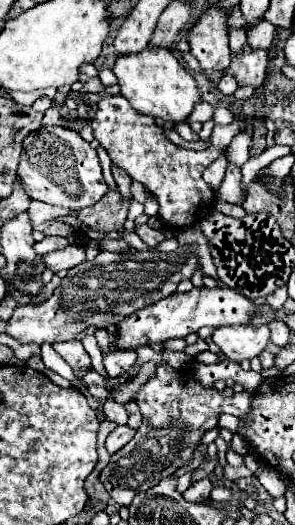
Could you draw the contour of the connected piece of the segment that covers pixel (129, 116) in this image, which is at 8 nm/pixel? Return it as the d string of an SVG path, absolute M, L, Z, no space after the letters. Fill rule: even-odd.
M117 94L99 100L97 114L91 120L91 128L99 144L109 152L111 160L119 164L133 180L141 182L157 198L159 218L171 228L185 228L199 224L213 210L215 192L205 184L201 174L229 146L233 136L245 130L245 124L215 124L211 146L205 152L195 152L167 140L163 130L155 124L153 116L137 114L133 106L129 106L129 102L121 94Z

